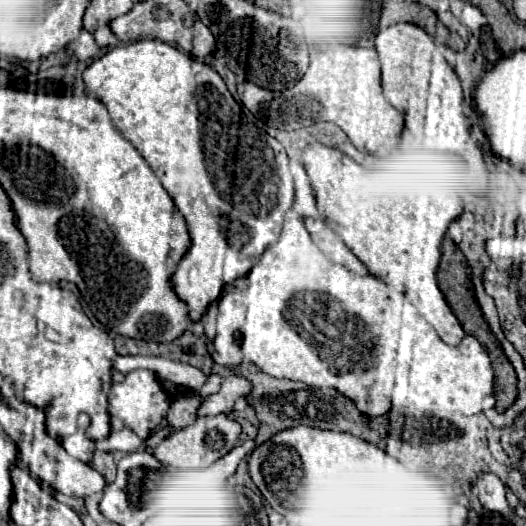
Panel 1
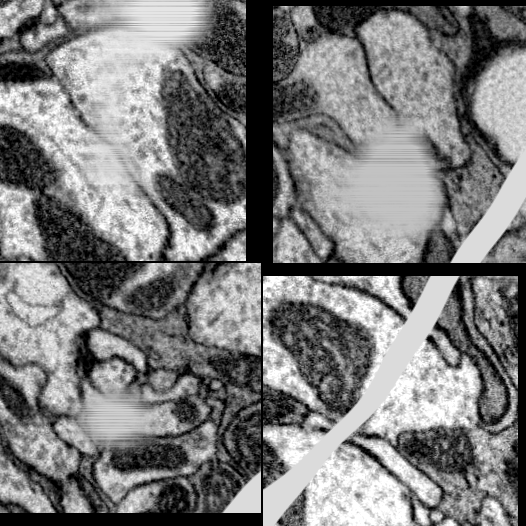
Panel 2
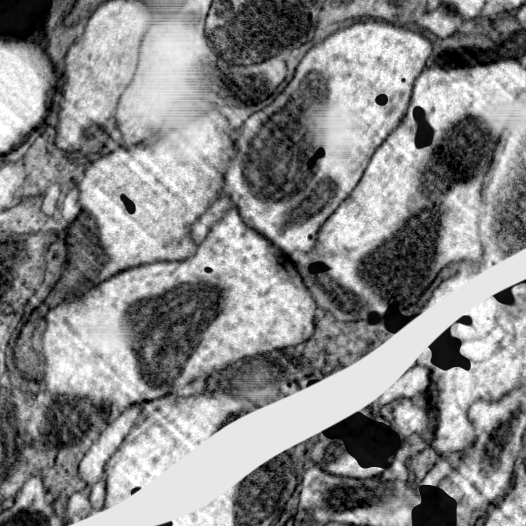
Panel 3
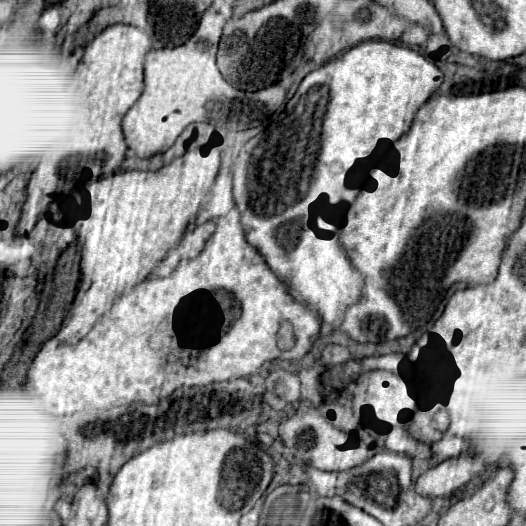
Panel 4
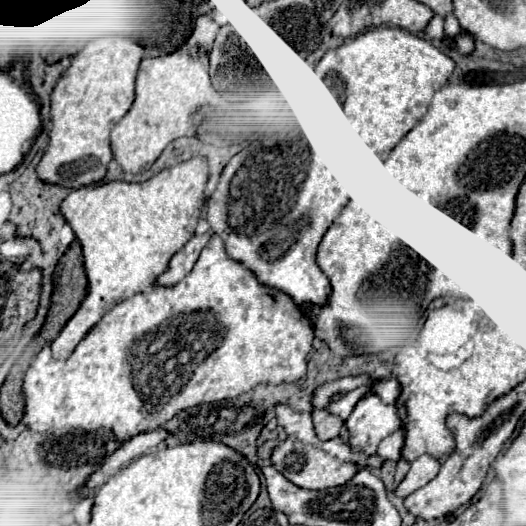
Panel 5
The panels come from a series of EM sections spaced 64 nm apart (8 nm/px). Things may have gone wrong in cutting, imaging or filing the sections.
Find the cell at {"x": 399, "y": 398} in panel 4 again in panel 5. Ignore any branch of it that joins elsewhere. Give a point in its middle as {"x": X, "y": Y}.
{"x": 370, "y": 421}

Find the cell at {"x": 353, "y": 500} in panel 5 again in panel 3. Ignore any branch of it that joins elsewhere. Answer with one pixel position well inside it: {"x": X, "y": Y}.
{"x": 380, "y": 502}

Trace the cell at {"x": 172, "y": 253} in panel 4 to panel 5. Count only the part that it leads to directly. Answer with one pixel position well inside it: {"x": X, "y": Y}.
{"x": 182, "y": 261}

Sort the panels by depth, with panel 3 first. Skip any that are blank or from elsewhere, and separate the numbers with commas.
3, 2, 5, 1, 4

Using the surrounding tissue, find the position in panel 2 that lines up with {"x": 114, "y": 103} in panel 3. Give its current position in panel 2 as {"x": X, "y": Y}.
{"x": 398, "y": 114}

